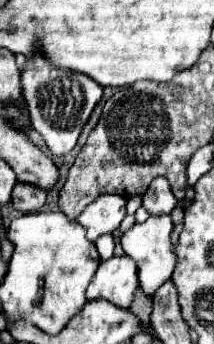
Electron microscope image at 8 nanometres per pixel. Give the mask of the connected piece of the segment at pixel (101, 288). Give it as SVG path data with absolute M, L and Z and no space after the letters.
M127 255L111 257L101 261L95 277L87 287L87 299L105 299L117 307L129 307L133 301L133 293L137 289L135 261Z

